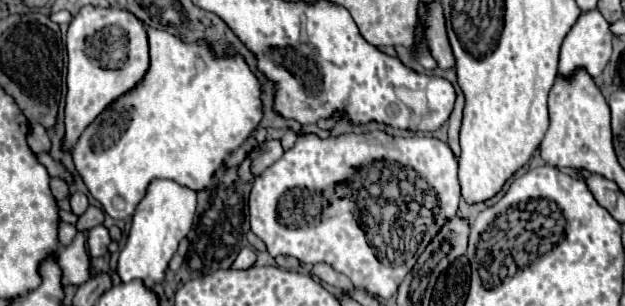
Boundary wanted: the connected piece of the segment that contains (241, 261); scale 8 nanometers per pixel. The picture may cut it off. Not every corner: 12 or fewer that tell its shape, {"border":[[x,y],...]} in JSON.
{"border":[[243,248],[233,268],[245,270],[255,264],[255,250]]}

